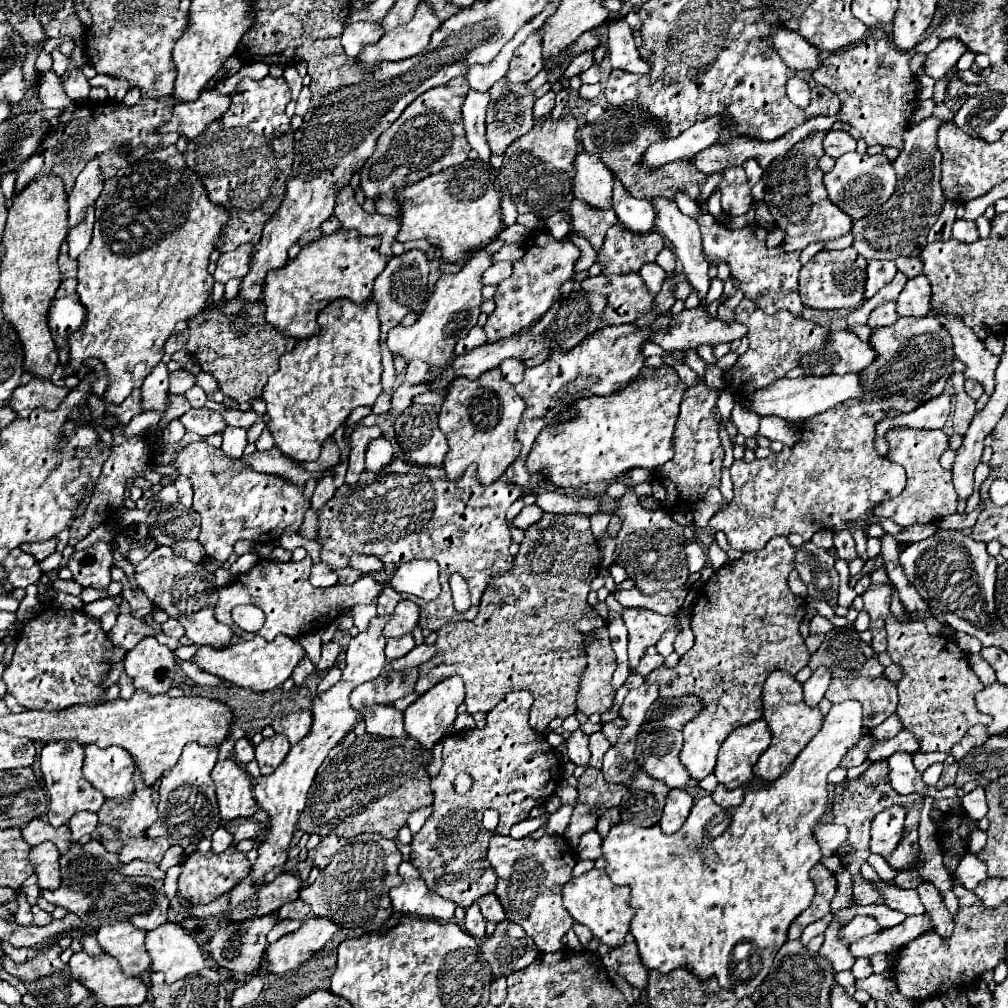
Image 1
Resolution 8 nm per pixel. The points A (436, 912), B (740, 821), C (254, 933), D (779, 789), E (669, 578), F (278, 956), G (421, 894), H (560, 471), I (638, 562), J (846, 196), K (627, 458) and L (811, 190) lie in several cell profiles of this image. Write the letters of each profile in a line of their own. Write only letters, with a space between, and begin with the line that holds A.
A G
B D
C
E I
F
H K
J
L

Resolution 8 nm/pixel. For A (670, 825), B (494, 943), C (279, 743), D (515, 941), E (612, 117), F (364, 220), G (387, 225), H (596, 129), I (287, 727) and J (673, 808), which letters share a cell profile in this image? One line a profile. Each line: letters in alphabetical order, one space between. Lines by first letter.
A J
B D
C
E H
F G
I

